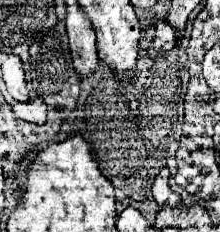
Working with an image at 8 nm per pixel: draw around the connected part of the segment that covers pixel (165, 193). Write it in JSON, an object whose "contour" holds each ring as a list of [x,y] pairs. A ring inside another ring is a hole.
{"contour":[[[159,174],[153,182],[153,196],[159,204],[169,204],[169,206],[175,206],[181,202],[181,198],[169,188],[169,182],[167,182],[167,176],[169,174]]]}

